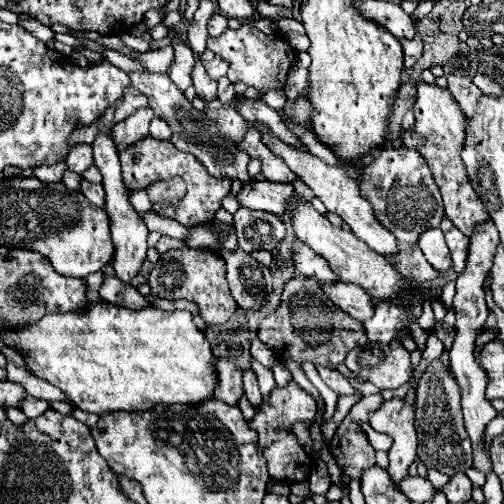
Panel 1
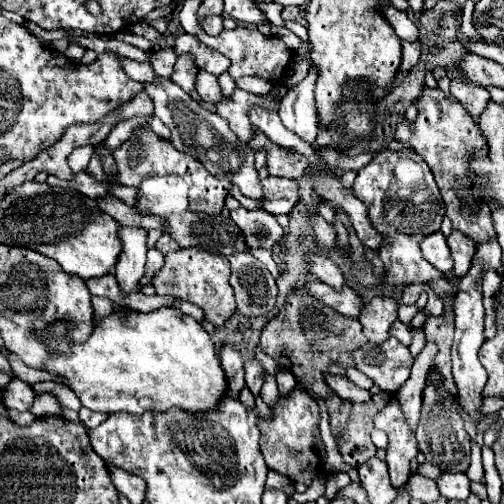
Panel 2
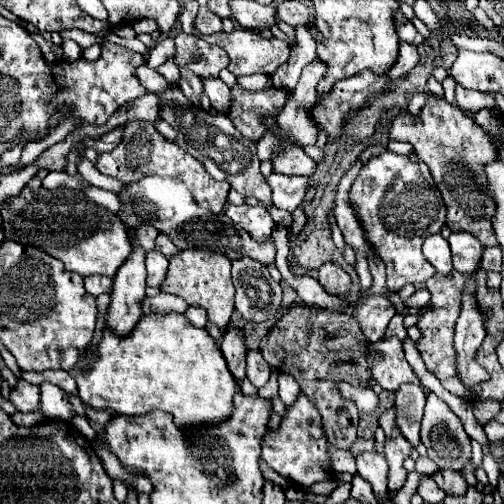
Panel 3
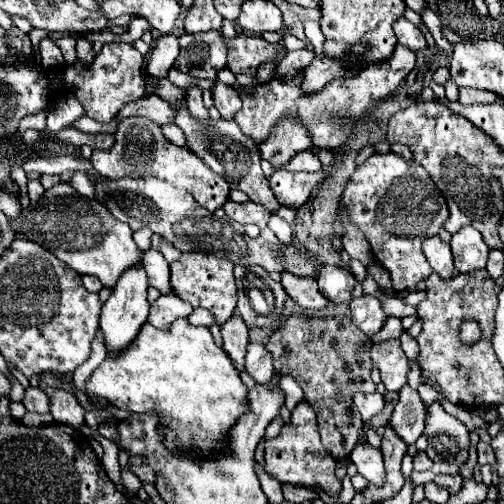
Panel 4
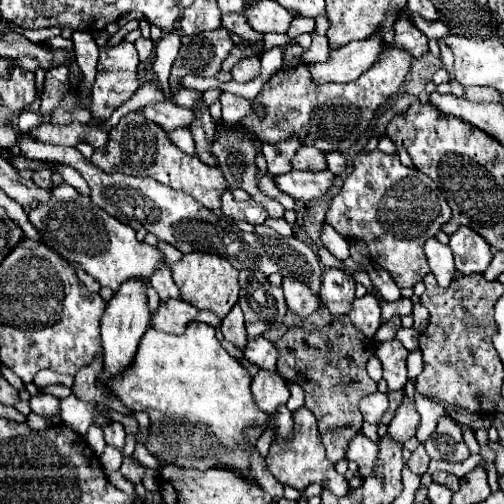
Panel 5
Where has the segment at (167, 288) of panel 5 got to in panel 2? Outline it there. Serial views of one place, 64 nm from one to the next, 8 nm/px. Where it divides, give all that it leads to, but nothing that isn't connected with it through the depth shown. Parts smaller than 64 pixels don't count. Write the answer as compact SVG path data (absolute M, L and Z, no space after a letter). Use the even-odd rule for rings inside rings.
M156 248L148 250L146 274L144 274L144 282L146 282L146 284L150 284L150 282L152 282L154 274L156 274L156 272L162 268L162 264L164 264L164 256L162 256L162 252L160 252L160 250L156 250Z

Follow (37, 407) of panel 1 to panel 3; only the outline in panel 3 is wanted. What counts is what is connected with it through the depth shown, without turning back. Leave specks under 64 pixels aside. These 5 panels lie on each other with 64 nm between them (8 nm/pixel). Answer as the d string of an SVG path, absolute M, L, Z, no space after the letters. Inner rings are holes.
M44 382L40 386L40 412L50 420L62 420L62 422L70 422L72 416L76 414L70 402L66 400L64 390L50 382Z

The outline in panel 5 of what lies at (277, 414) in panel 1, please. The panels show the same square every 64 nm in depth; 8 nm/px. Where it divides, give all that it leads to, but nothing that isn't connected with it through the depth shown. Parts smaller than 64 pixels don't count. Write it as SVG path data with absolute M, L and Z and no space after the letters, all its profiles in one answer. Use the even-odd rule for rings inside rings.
M300 408L294 412L294 434L290 440L278 438L272 442L268 456L266 456L266 466L272 472L272 476L284 486L304 490L312 482L318 482L322 488L334 492L334 495L338 497L348 492L348 480L334 470L334 464L330 460L326 460L326 452L324 452L320 434L318 434L316 418L312 416L312 412L308 412L308 408Z

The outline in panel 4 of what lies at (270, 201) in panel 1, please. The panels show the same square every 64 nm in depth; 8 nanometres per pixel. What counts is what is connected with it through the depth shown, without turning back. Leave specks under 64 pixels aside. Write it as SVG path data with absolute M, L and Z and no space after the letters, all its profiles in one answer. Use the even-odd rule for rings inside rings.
M282 168L270 176L270 186L272 186L280 206L300 208L308 200L308 196L312 194L312 190L320 184L322 178L324 178L322 172L314 172L314 174L296 172L296 174L292 174Z

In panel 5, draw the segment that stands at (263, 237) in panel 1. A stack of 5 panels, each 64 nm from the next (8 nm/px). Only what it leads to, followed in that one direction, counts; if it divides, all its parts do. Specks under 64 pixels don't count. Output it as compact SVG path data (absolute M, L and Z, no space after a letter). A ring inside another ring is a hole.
M226 190L224 196L222 196L222 212L230 218L234 218L236 222L248 222L248 224L264 224L264 220L268 218L268 212L264 212L262 204L256 204L254 200L248 200L248 202L238 202L234 200L232 192Z

